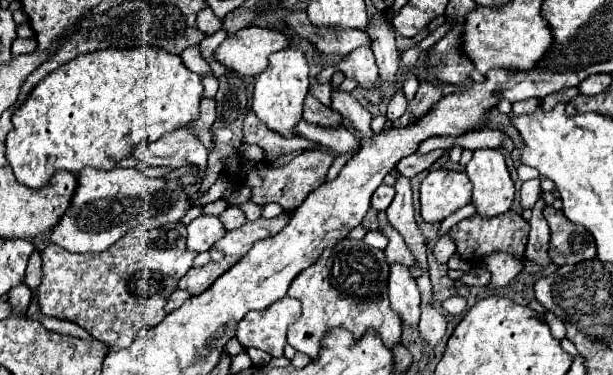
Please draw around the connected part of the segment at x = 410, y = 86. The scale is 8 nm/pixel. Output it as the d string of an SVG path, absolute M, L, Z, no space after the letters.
M411 71L403 73L403 93L407 95L407 99L413 99L415 93L417 93L417 89L419 89L417 77L415 77Z

